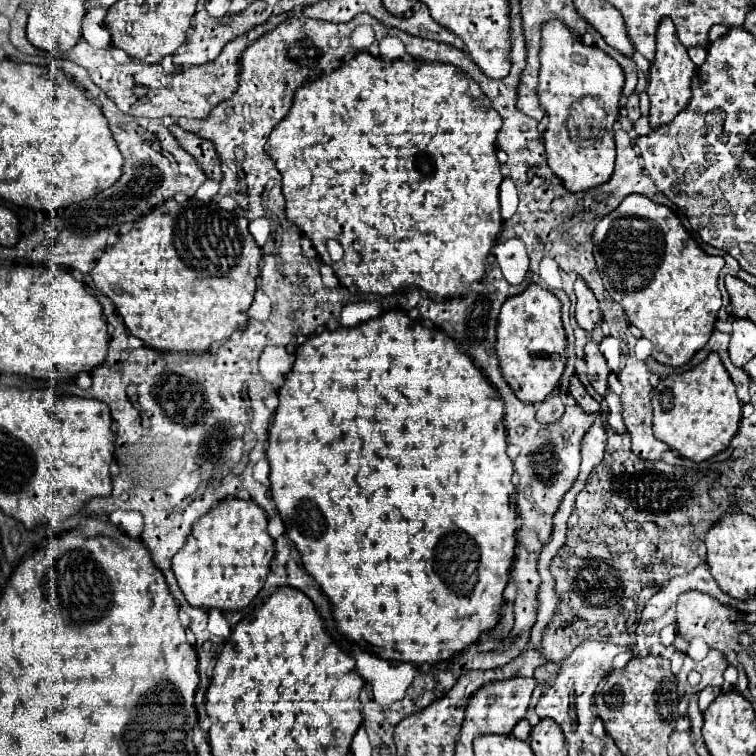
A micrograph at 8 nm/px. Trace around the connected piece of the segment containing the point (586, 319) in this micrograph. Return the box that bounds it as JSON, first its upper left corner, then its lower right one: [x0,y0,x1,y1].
[574,276,602,332]

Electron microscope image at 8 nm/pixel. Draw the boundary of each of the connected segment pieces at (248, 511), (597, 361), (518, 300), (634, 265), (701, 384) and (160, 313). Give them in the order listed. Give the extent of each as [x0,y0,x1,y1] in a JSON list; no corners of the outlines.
[[172,498,274,610],[584,338,610,396],[496,284,566,402],[594,194,724,366],[652,354,742,462],[90,198,262,352]]

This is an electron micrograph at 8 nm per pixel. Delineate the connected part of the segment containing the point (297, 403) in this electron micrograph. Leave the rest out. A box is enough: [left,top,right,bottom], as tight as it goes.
[266,308,516,666]

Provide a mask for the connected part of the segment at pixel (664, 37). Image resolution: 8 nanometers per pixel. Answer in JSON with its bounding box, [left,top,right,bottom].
[646,18,696,126]

